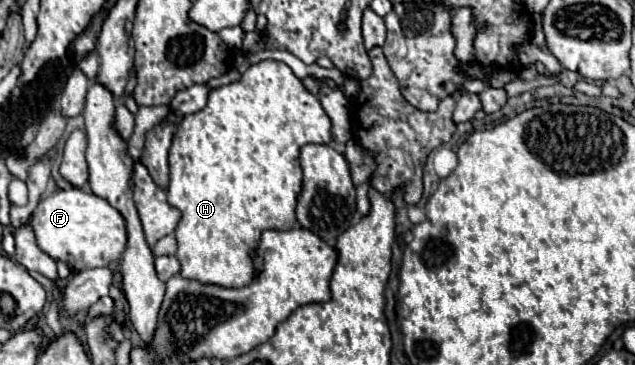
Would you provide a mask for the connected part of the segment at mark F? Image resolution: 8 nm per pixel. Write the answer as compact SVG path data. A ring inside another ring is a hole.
M78 187L70 191L56 191L54 195L40 199L36 211L30 219L36 245L48 253L52 259L64 261L70 269L92 269L108 267L112 261L120 259L126 245L126 225L122 215L108 205L108 201L86 193Z

